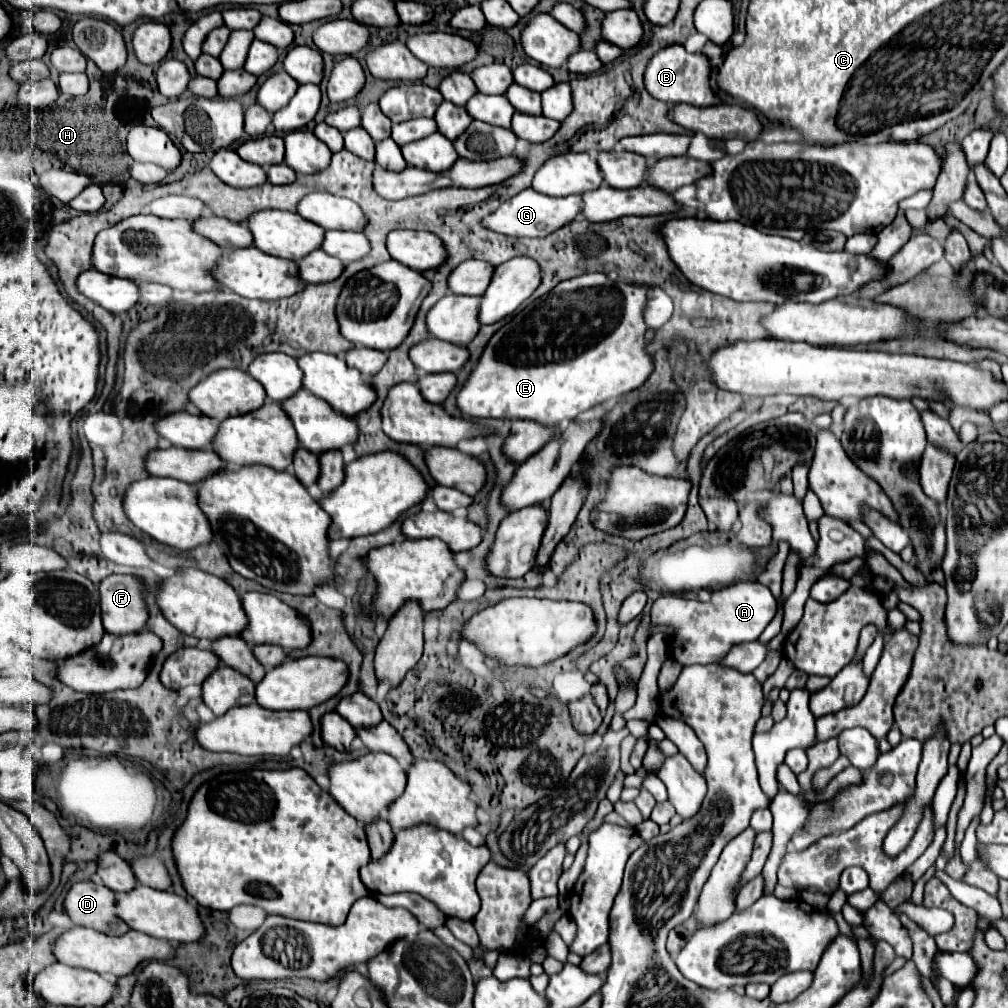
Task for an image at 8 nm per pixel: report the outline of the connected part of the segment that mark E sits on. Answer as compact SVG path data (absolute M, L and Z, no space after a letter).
M586 273L580 277L572 277L568 281L562 281L556 289L552 289L550 293L546 293L544 297L540 297L540 311L536 303L528 303L524 305L514 319L510 319L506 325L502 325L502 329L498 329L490 341L486 343L478 365L472 369L472 373L468 375L468 379L464 381L462 389L456 395L456 407L460 409L462 415L466 417L494 417L494 419L530 419L536 421L544 427L558 427L564 421L572 421L578 413L588 411L600 403L606 403L614 397L620 397L628 391L634 391L636 387L640 387L646 377L652 371L652 359L650 355L644 353L644 335L648 331L644 319L642 319L642 311L646 305L646 289L644 287L636 287L636 285L616 285L612 283L604 273Z

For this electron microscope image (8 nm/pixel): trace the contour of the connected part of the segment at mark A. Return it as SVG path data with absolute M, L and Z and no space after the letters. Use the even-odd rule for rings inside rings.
M744 581L744 583L724 587L720 591L714 591L710 601L706 601L706 603L676 597L676 595L664 595L664 597L656 599L652 605L652 625L666 623L666 625L676 629L676 635L670 639L670 657L672 659L676 659L682 665L696 665L696 663L704 665L704 663L716 663L724 655L724 651L728 651L730 645L756 641L760 637L760 633L766 629L766 625L772 621L774 613L776 613L776 599L770 593L770 589L760 585L760 583Z

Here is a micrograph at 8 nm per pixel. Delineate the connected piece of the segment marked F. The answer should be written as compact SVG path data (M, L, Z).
M110 575L100 583L102 625L108 633L140 631L148 619L142 585L130 575Z

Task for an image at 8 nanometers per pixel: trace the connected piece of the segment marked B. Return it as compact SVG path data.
M674 43L658 53L652 55L652 59L646 65L644 73L644 87L646 91L664 103L690 103L696 107L706 107L706 105L716 105L718 99L714 97L710 89L710 67L708 59L700 53L688 53L682 45Z

